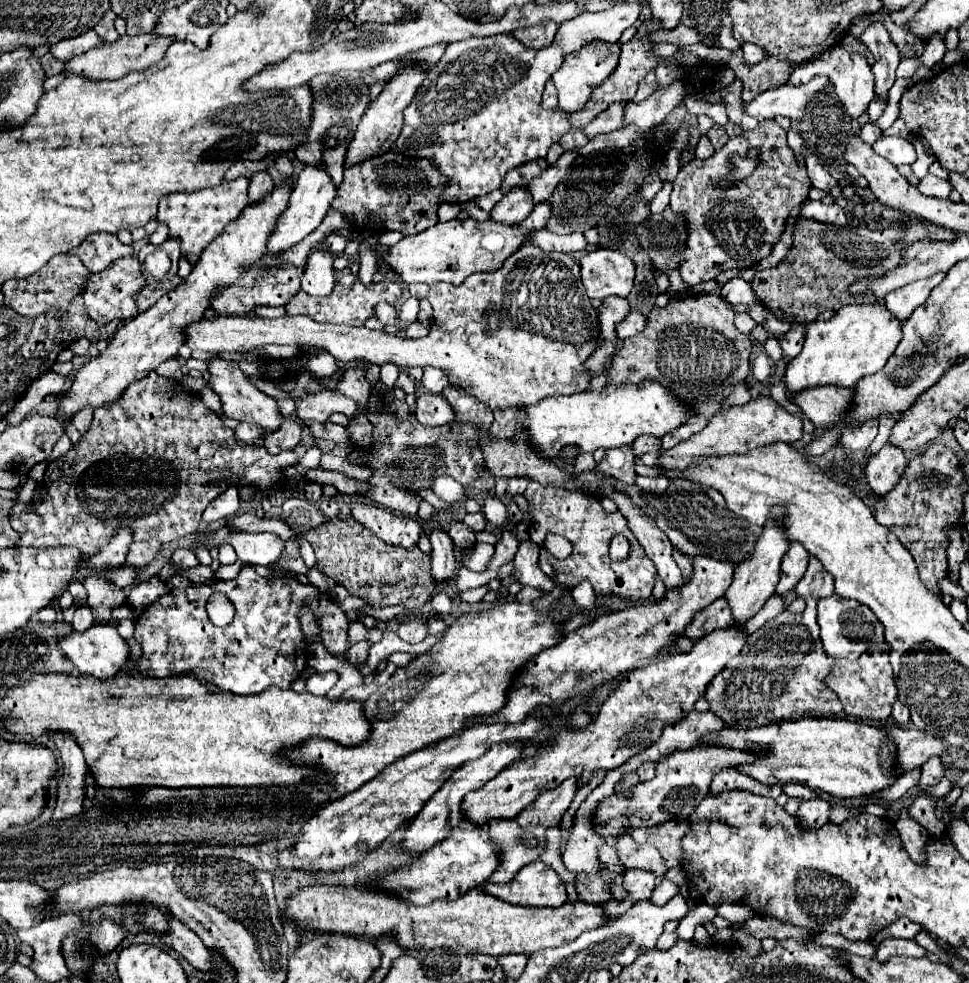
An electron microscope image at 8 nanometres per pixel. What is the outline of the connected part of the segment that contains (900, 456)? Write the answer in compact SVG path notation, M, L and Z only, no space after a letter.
M884 445L866 463L864 477L868 481L868 487L876 495L888 493L892 485L896 485L896 481L900 479L900 473L904 473L906 463L908 459L902 449L896 449L896 445Z

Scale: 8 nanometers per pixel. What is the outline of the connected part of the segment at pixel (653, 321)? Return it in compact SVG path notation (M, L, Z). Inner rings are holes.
M686 295L682 299L672 299L666 307L652 307L644 331L624 339L608 373L608 383L640 385L644 379L652 379L670 389L672 395L696 417L704 417L710 421L716 413L722 411L734 387L738 383L744 383L750 373L752 339L742 335L734 327L734 315L734 307L718 295Z

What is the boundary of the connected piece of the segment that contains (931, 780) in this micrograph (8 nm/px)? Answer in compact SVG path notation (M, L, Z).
M932 757L932 759L928 759L928 761L922 765L922 777L920 777L916 789L922 791L922 793L926 793L926 791L928 791L930 787L934 787L942 777L944 777L944 765L942 765L942 761L940 761L938 757Z

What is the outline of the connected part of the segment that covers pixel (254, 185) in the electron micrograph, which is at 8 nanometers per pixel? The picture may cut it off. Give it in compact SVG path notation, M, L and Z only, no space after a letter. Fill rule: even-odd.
M256 171L250 181L250 191L248 191L250 201L260 201L258 197L264 197L264 193L268 193L268 189L272 189L272 185L274 185L274 181L268 171Z

